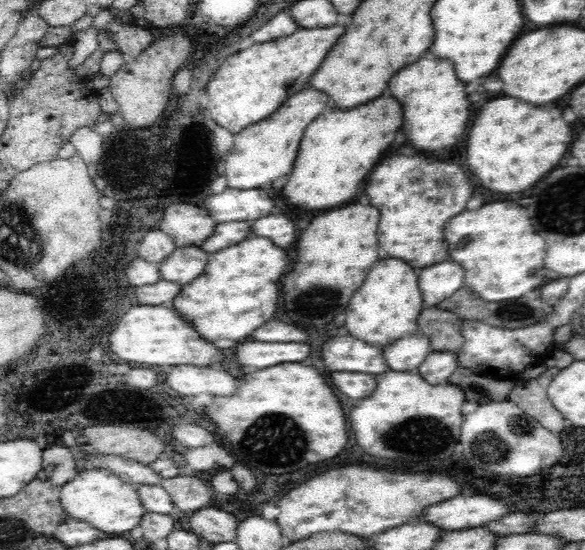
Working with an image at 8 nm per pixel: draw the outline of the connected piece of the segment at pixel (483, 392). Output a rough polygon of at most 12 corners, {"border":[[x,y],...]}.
{"border":[[460,366],[448,379],[466,401],[506,400],[512,378],[496,379]]}

